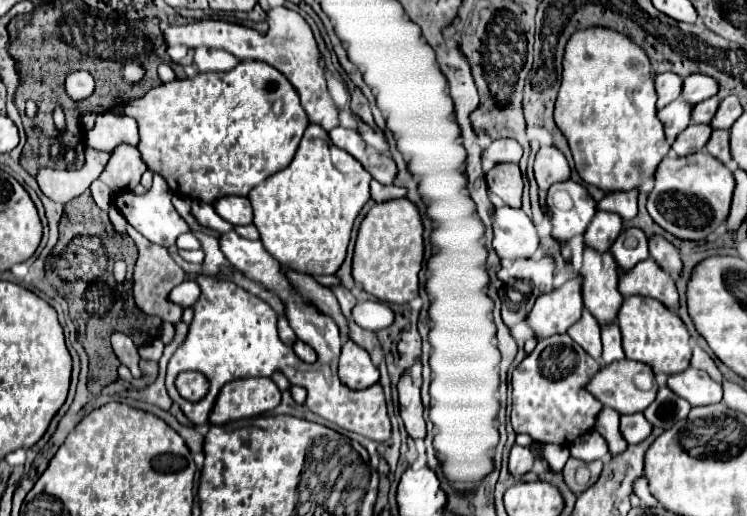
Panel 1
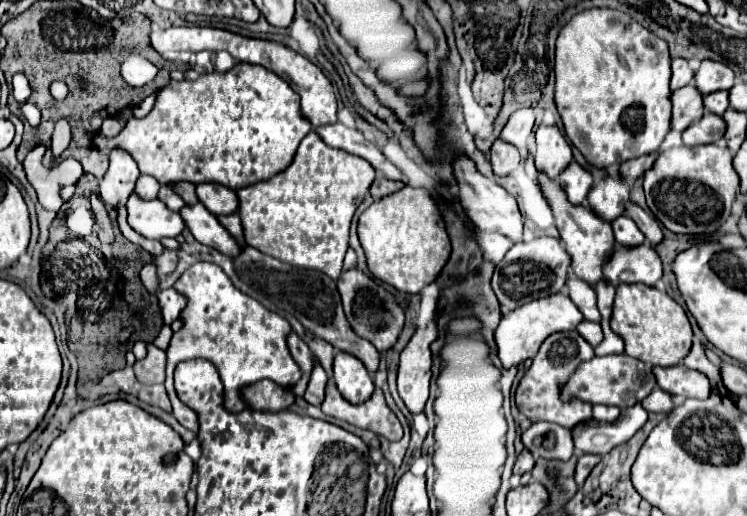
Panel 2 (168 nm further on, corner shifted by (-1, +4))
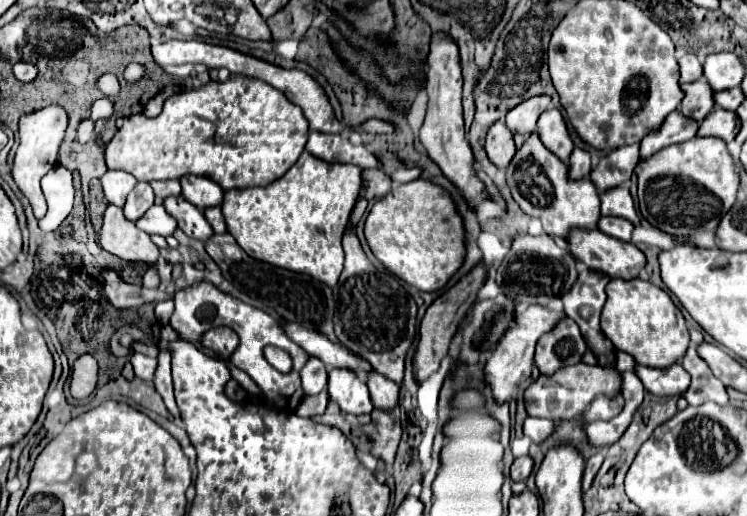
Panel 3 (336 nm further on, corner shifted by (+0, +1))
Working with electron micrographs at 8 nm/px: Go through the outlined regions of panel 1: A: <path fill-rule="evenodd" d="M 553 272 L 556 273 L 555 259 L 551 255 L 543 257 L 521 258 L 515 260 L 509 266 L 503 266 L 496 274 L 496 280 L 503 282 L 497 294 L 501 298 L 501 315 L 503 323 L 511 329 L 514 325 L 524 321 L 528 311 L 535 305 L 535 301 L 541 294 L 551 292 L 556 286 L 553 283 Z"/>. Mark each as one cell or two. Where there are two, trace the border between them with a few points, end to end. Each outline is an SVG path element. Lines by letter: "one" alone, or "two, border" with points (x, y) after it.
A: one

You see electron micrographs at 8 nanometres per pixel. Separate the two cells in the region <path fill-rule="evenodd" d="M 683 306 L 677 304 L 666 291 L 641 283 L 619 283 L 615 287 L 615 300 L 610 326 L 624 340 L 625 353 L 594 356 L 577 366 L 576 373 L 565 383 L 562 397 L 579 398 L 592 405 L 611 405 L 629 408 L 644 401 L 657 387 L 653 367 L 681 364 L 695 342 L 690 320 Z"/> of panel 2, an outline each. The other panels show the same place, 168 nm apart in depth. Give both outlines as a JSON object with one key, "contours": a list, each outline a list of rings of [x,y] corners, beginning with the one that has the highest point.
{"contours":[[[[619,283],[610,326],[624,340],[625,354],[648,363],[651,367],[670,367],[681,364],[695,342],[690,320],[683,306],[677,304],[666,291],[641,283]]],[[[611,354],[607,356],[594,356],[577,366],[576,373],[570,375],[565,383],[562,397],[579,398],[580,401],[591,402],[592,405],[611,405],[618,408],[629,408],[644,401],[657,387],[653,374],[653,367],[637,358],[627,354]]]]}

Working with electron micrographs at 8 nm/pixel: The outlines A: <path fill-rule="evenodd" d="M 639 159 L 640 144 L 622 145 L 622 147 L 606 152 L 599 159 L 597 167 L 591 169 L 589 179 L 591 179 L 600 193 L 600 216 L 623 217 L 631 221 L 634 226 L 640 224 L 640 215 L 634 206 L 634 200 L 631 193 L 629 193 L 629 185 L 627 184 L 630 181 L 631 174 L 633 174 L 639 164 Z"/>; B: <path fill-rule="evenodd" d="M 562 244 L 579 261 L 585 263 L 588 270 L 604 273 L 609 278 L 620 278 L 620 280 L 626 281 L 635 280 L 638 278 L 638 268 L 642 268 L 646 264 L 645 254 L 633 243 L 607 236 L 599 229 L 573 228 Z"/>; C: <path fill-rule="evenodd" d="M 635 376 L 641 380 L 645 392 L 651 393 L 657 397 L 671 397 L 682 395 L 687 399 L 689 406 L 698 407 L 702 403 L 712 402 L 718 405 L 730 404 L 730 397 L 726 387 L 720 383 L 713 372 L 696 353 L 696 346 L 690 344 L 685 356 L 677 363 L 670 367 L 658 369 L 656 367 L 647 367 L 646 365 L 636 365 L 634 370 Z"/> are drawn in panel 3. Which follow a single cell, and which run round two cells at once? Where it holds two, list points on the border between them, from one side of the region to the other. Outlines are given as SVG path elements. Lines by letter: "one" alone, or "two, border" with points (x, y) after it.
A: two, border (627, 184), (616, 185), (600, 193)
B: one
C: two, border (681, 361), (680, 365), (690, 377), (690, 383), (680, 394)

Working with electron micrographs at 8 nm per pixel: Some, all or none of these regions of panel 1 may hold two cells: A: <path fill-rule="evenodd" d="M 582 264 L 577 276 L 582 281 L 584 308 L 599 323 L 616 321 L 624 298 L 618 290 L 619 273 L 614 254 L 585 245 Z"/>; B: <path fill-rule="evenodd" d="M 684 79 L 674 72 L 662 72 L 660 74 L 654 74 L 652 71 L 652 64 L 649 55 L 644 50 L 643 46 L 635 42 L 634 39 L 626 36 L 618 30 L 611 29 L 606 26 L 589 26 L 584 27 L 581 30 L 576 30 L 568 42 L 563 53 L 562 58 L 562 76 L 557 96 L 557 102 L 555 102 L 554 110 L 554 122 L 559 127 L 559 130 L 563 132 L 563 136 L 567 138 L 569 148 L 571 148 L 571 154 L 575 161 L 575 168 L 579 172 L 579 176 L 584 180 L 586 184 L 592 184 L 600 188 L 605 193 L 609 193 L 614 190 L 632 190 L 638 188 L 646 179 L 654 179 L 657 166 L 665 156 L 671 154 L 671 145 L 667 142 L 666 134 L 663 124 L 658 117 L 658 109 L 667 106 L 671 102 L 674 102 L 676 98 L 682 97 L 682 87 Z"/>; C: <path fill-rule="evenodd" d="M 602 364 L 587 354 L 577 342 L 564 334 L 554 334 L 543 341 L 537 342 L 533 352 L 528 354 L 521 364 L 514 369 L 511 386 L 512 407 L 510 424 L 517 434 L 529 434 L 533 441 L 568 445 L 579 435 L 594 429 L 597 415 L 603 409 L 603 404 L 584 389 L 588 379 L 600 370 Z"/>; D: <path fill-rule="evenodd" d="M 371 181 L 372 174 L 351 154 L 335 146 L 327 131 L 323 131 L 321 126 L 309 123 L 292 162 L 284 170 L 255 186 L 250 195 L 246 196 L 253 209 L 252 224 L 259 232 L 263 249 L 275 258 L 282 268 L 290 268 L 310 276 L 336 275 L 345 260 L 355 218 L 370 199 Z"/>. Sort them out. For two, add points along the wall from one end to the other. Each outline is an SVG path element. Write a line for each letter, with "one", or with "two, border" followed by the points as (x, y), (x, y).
A: one
B: two, border (656, 74), (653, 77), (653, 81), (657, 94), (655, 104), (658, 108)
C: one
D: one

